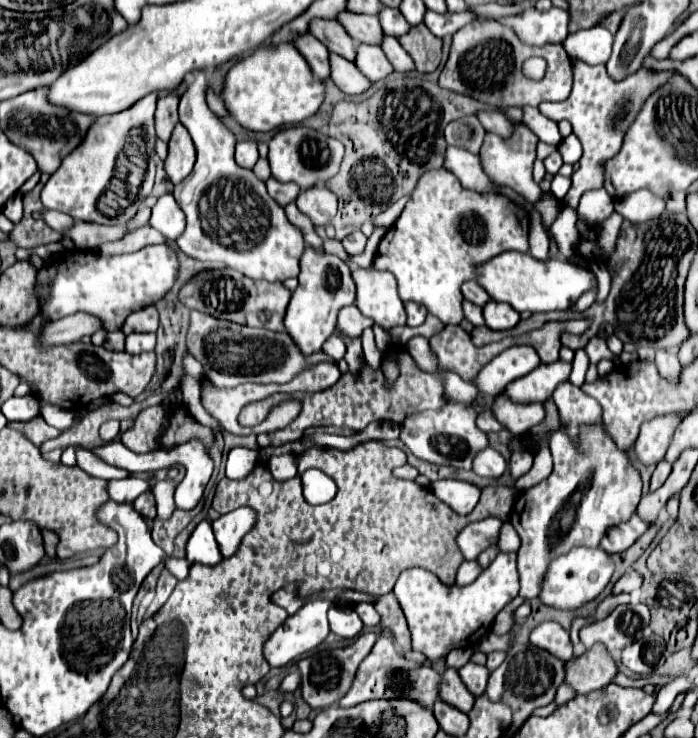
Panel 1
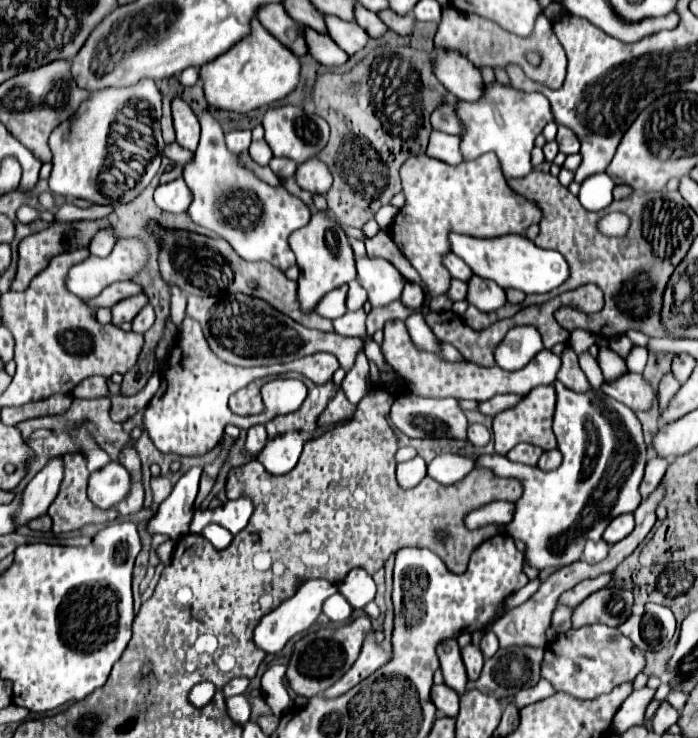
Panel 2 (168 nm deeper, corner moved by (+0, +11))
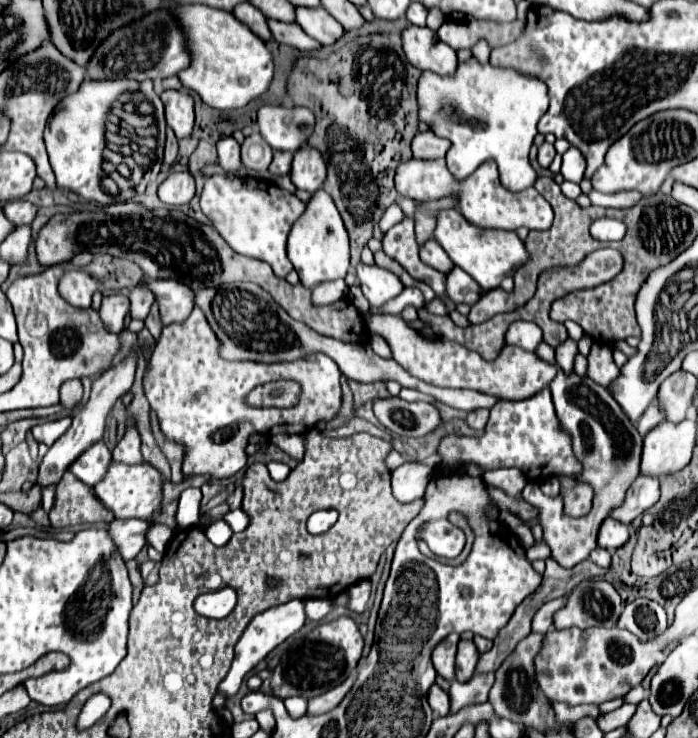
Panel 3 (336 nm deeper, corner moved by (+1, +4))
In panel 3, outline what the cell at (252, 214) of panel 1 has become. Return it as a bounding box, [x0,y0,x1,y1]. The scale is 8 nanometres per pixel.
[201,175,305,279]

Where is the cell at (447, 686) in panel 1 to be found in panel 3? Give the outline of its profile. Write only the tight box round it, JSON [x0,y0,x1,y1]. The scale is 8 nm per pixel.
[433,633,459,681]

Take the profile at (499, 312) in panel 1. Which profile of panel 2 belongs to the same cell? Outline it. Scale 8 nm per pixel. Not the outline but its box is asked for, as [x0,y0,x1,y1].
[468,276,506,312]

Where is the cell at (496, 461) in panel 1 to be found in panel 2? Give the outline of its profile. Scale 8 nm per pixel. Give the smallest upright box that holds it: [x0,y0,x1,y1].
[468,424,490,446]

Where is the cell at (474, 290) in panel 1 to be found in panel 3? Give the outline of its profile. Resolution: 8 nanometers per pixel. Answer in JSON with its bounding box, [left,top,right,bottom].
[419,239,453,273]

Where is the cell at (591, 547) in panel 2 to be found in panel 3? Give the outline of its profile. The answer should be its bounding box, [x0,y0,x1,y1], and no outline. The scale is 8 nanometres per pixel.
[589,547,611,569]

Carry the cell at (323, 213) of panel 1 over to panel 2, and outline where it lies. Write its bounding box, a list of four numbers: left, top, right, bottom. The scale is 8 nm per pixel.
[296,158,332,194]

